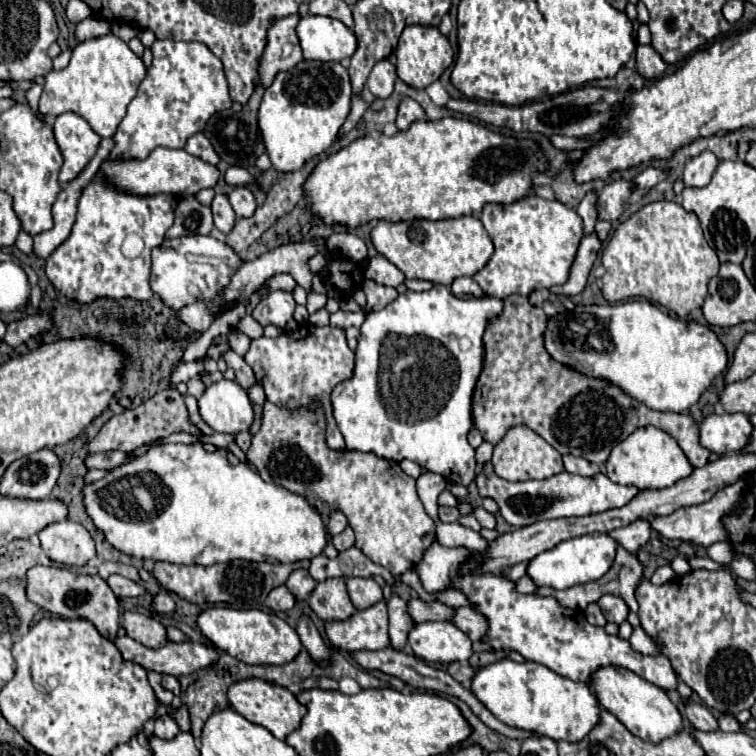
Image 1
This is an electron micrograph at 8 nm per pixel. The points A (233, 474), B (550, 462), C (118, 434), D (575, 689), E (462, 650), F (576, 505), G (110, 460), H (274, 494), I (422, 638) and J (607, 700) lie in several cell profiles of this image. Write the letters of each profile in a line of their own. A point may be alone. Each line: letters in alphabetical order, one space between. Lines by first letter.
A H
B
C
D
E I
F
G
J

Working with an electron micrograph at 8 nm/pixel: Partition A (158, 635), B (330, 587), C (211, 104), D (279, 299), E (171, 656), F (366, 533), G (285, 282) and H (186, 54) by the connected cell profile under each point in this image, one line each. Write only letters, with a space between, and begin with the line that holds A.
A
B
C H
D
E
F
G

